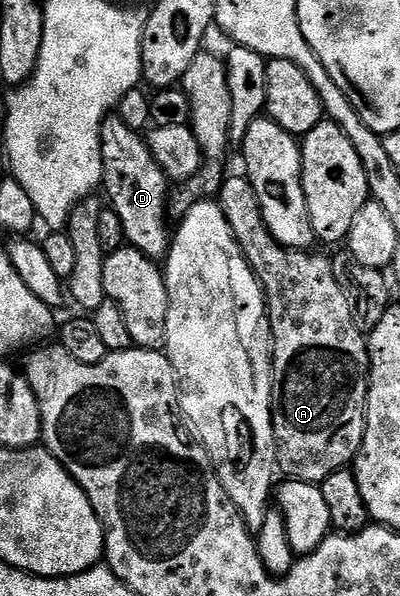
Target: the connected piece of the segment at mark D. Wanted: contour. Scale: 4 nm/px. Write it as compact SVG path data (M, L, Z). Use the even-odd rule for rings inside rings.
M117 117L103 120L101 131L101 153L103 154L102 190L111 198L110 210L117 213L123 226L123 238L149 258L159 261L171 248L172 228L167 228L169 215L169 180L161 165L154 159L140 132L129 129Z

